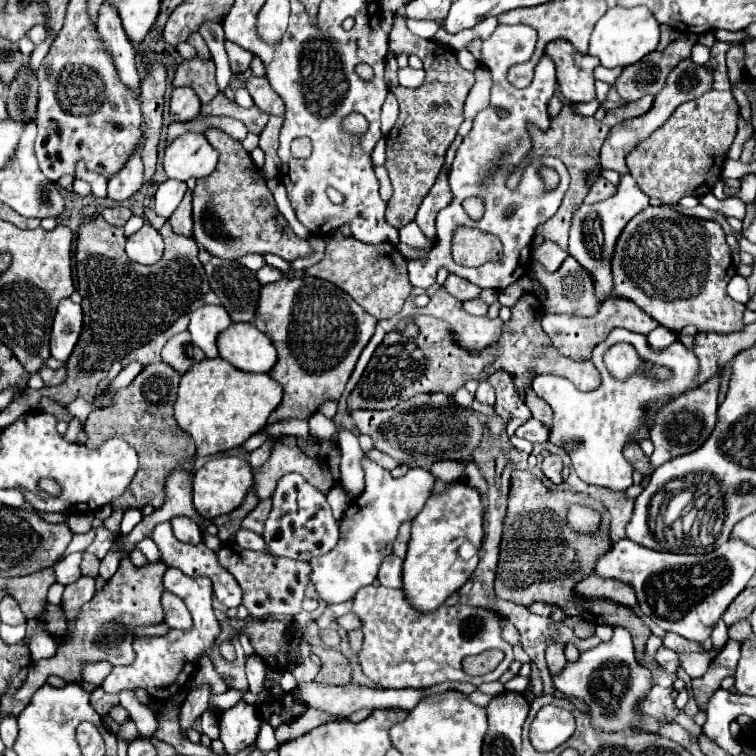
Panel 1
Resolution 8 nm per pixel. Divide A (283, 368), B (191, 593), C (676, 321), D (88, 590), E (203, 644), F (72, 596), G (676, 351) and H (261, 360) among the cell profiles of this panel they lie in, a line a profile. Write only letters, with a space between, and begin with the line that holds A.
A
B E
C
D F
G
H

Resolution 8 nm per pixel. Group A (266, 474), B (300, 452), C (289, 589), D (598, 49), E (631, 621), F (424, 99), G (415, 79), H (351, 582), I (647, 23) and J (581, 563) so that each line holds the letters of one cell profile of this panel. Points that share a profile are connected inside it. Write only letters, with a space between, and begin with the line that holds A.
A B
C
D I
E J
F
G
H

